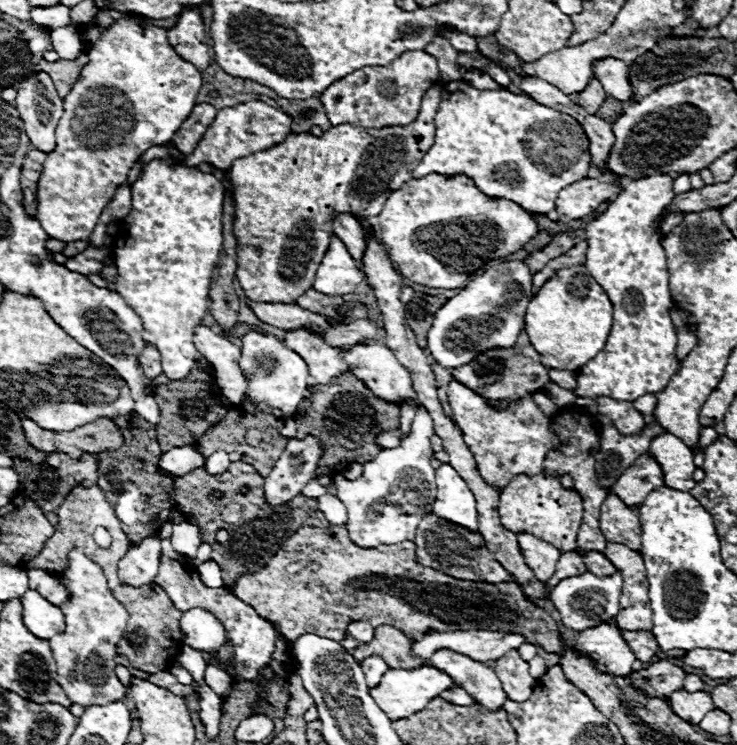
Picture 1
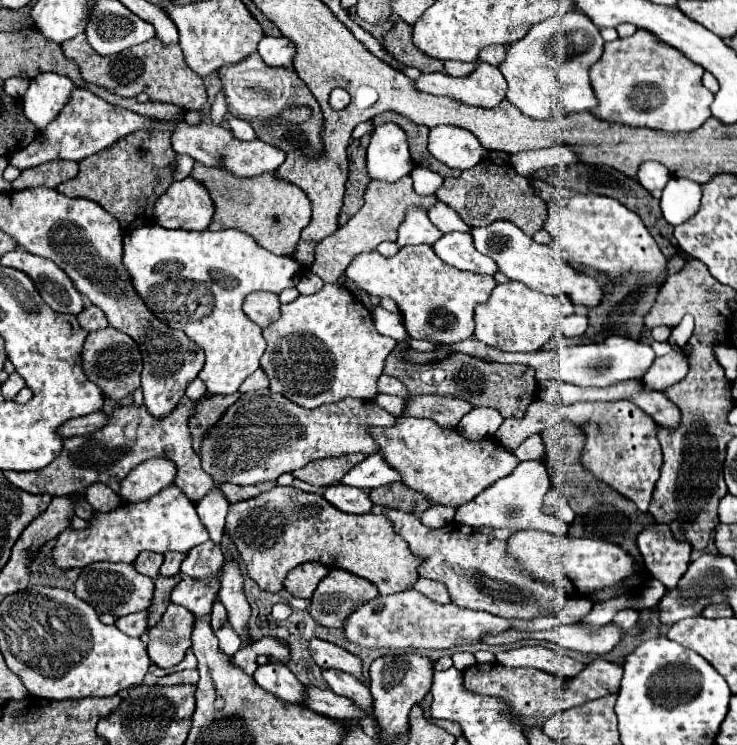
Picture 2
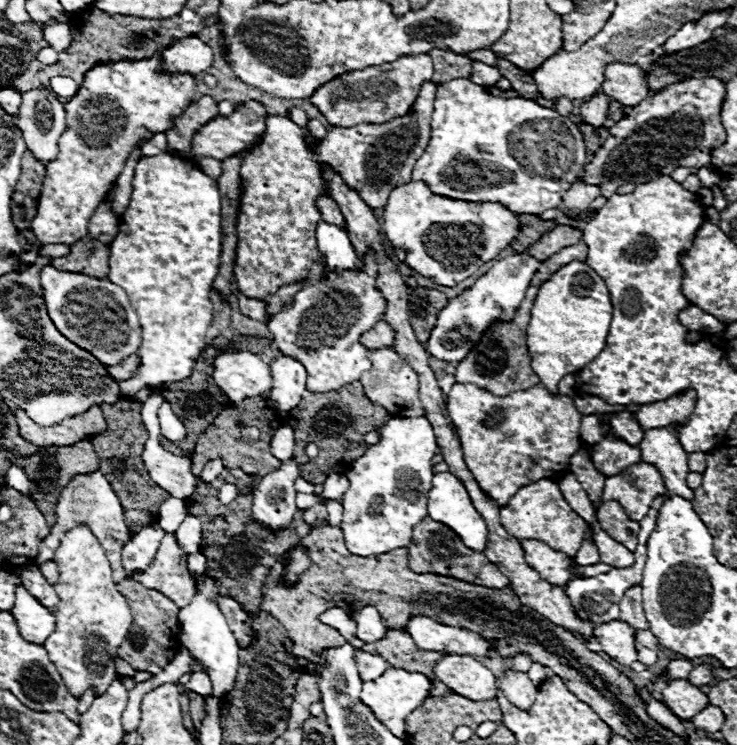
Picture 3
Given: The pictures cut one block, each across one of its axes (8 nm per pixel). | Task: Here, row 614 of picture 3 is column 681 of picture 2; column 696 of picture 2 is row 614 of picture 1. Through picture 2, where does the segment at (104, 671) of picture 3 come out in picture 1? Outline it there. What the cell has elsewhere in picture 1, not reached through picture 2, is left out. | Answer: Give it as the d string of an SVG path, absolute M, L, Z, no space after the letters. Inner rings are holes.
M74 548L68 554L68 568L62 572L60 582L68 586L70 598L62 606L66 614L66 630L60 636L50 638L50 648L56 660L56 682L66 690L72 704L106 706L126 696L126 686L114 674L116 644L122 638L128 622L126 608L108 590L106 578L82 550Z

